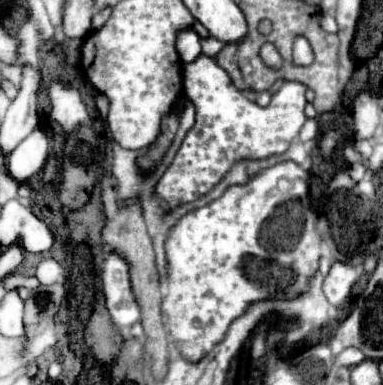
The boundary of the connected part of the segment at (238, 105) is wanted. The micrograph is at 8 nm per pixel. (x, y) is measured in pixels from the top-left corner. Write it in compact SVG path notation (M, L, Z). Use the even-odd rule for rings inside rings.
M205 54L183 64L183 92L195 104L197 120L157 184L157 198L165 200L169 206L187 204L207 194L237 160L257 160L271 154L283 154L307 120L303 112L307 104L307 86L303 82L285 80L271 96L269 106L261 108L235 88L229 74L215 58Z

